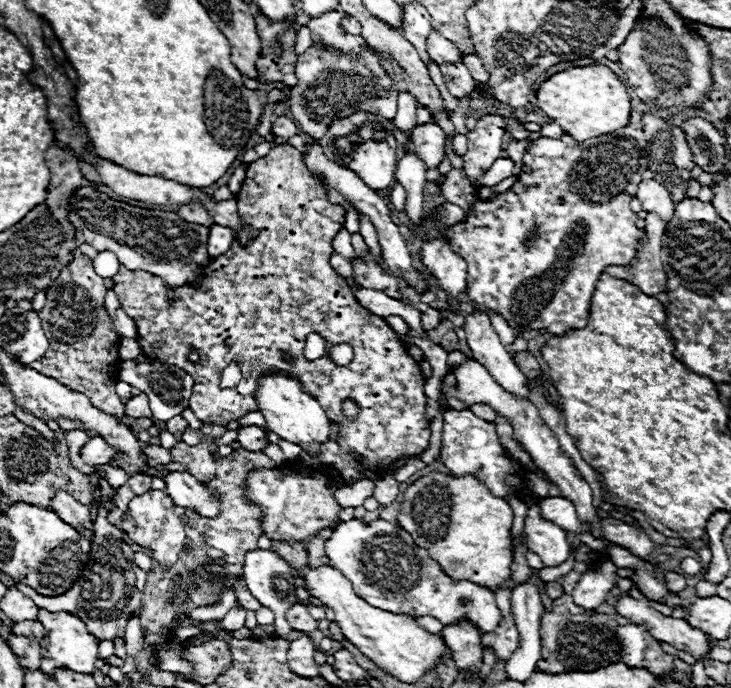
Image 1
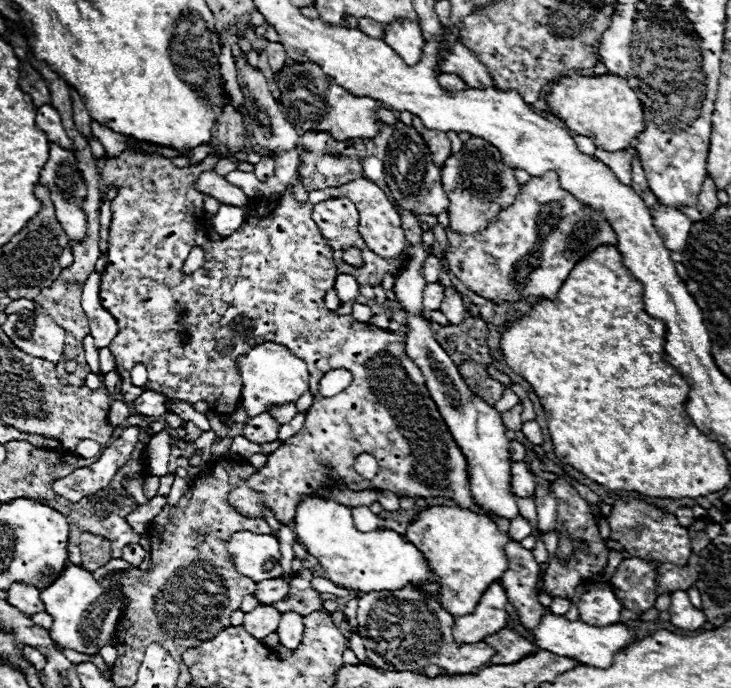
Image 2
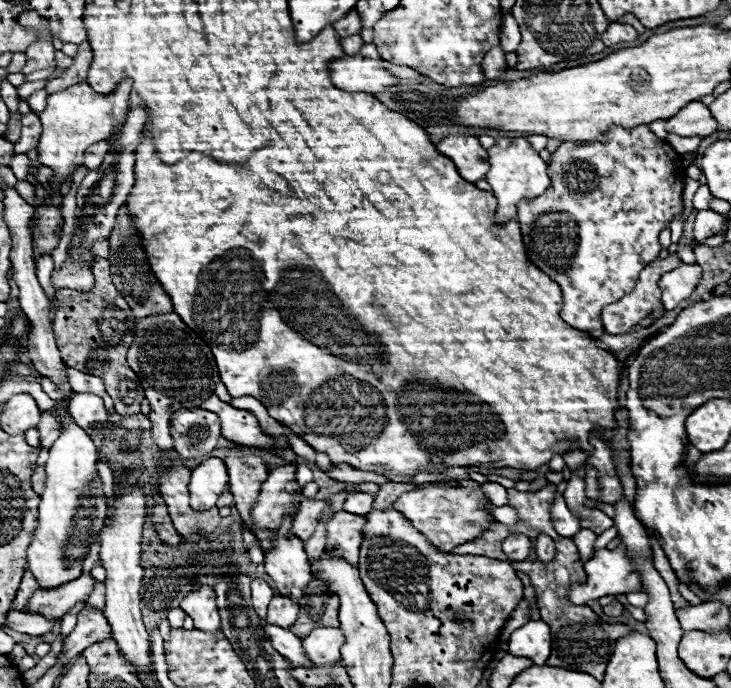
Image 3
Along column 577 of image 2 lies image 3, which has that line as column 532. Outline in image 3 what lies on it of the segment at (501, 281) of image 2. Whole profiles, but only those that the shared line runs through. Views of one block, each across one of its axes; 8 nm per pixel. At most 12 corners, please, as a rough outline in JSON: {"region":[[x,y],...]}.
{"region":[[648,126],[562,142],[518,202],[560,316],[602,330],[682,214]]}

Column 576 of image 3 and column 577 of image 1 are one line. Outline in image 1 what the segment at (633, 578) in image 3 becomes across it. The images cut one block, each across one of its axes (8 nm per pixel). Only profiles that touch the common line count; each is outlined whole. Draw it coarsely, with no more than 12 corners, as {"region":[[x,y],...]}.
{"region":[[602,560],[572,592],[588,612],[606,602],[618,568]]}

